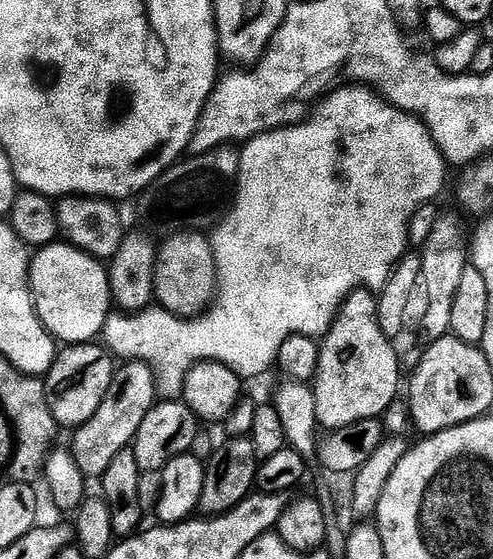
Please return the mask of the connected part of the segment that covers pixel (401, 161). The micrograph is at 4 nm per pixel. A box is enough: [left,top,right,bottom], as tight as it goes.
[103,85,447,401]

